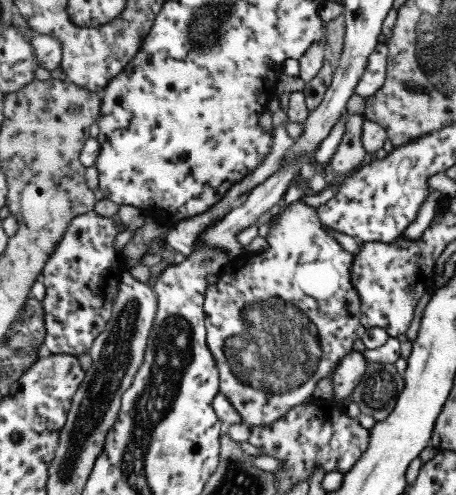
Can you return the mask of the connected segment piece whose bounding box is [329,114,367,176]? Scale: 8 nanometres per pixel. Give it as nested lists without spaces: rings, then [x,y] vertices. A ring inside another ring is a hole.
[[[348,115],[342,140],[329,162],[333,174],[346,176],[362,164],[367,153],[361,141],[364,122],[365,119],[362,115]]]

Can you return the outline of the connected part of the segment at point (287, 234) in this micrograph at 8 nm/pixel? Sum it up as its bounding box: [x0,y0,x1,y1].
[203,199,362,426]

